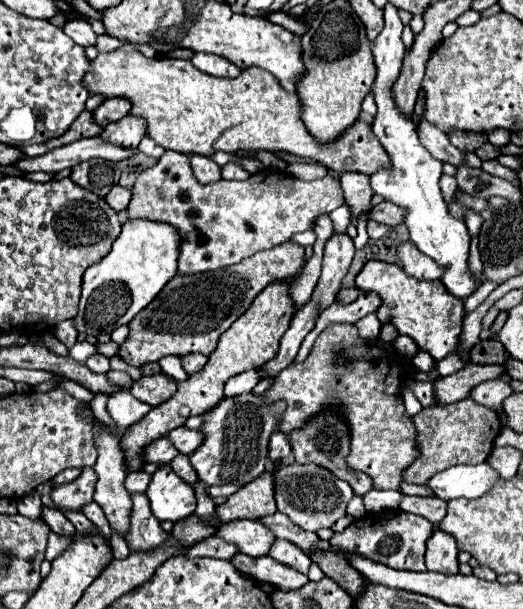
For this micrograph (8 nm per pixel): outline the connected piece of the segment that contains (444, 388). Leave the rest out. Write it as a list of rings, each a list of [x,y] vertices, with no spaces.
[[[467,364],[459,372],[439,378],[435,382],[435,398],[437,404],[453,404],[471,394],[471,390],[485,382],[485,380],[497,380],[507,372],[505,364]]]

